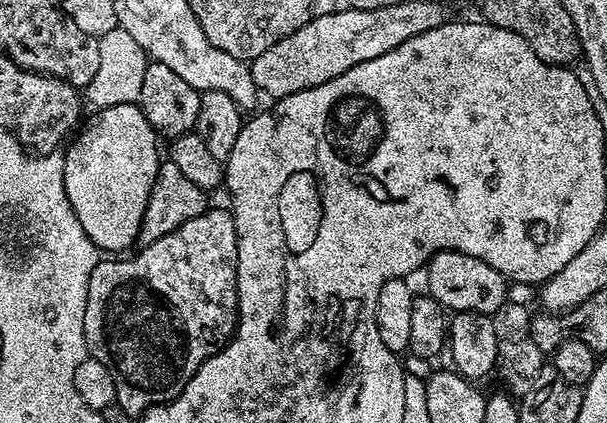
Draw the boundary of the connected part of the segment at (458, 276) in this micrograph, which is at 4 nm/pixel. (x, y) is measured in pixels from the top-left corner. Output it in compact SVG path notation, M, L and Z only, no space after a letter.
M445 249L429 261L428 273L428 296L434 297L450 312L496 315L507 304L508 287L510 288L507 278L499 271L495 271L495 267L483 263L483 259L475 259L471 255L459 253L454 249Z

